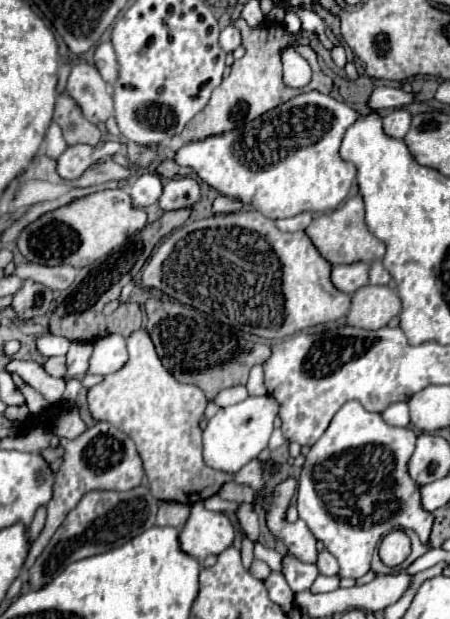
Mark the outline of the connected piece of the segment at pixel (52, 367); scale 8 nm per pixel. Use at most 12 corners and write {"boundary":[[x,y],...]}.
{"boundary":[[50,357],[44,365],[52,377],[66,373],[66,357]]}

